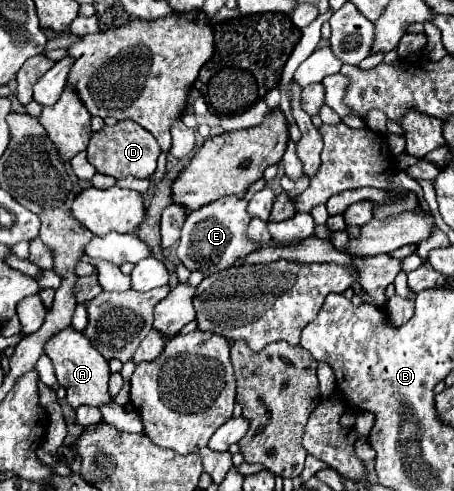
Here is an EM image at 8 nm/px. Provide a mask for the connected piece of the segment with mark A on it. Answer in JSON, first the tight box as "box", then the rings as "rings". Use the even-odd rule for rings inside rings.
{"box":[44,327,112,407],"rings":[[[66,327],[64,331],[58,331],[56,335],[52,335],[52,339],[48,339],[44,353],[50,357],[54,365],[58,383],[68,391],[66,401],[72,407],[78,407],[78,405],[100,407],[112,401],[108,395],[108,377],[110,377],[108,361],[100,357],[100,353],[90,345],[90,341],[80,331],[76,331],[74,327]]]}

